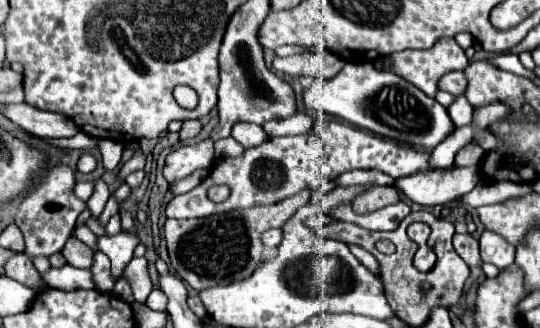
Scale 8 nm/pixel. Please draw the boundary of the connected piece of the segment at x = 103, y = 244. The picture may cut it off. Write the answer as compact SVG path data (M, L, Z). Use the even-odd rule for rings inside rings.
M120 232L118 236L102 236L98 238L98 248L112 260L112 276L120 278L124 266L132 260L132 252L138 244L136 234Z

